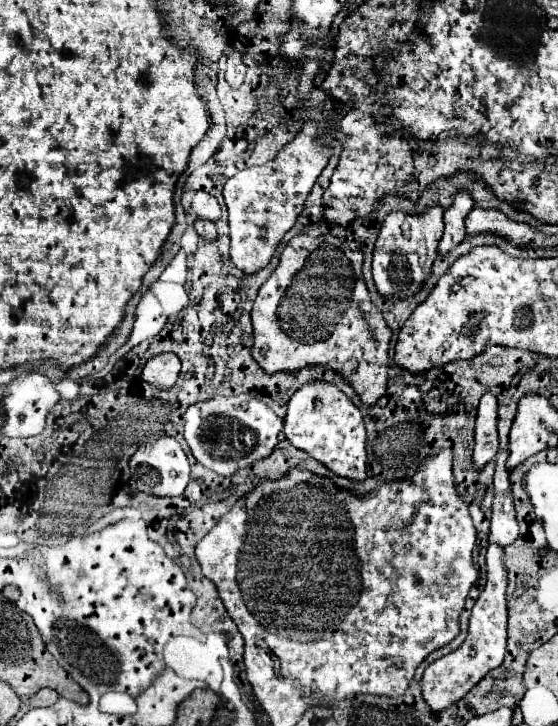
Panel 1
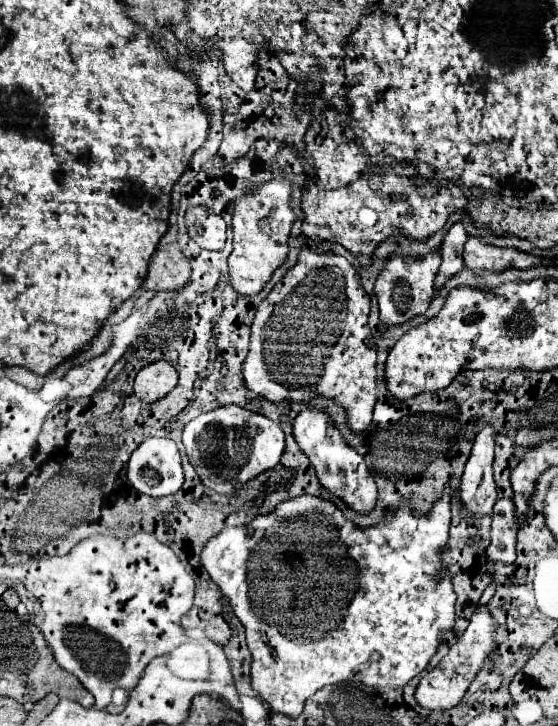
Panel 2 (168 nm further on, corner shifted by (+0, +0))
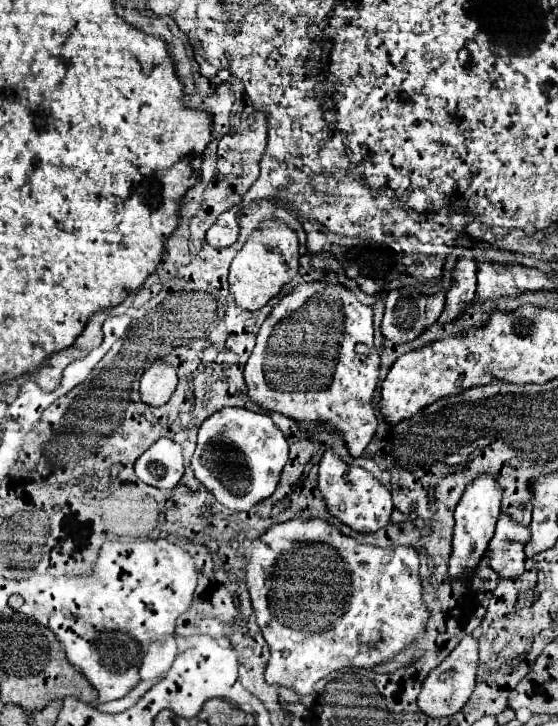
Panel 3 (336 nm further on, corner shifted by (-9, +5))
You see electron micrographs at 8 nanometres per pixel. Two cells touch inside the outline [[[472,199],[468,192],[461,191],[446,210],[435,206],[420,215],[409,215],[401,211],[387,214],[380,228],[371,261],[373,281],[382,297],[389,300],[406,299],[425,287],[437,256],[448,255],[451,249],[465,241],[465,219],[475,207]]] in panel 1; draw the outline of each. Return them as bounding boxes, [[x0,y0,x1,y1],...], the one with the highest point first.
[[437,192,475,256],[372,206,444,299]]

